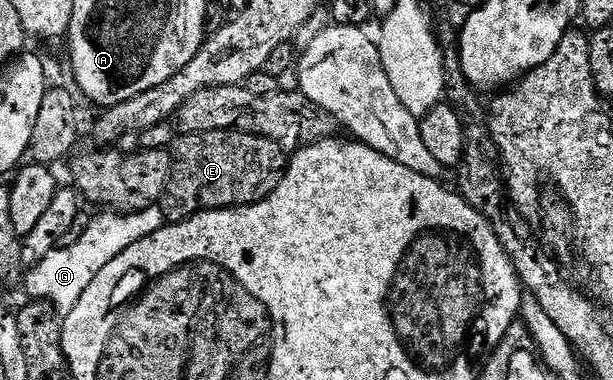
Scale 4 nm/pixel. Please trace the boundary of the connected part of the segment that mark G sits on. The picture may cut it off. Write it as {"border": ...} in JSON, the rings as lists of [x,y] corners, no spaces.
{"border":[[[154,206],[149,209],[143,209],[140,212],[118,212],[114,210],[104,211],[104,216],[96,215],[89,222],[89,228],[85,234],[81,235],[73,246],[68,249],[54,248],[48,256],[41,258],[41,262],[30,265],[26,273],[28,297],[45,300],[48,304],[53,305],[55,311],[60,314],[66,314],[77,306],[81,294],[89,287],[89,282],[117,258],[133,242],[141,242],[141,238],[149,238],[157,230],[164,226],[163,209]]]}

